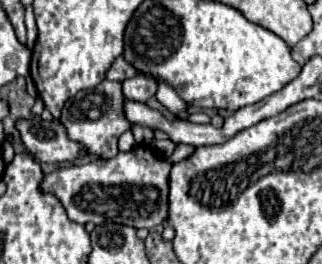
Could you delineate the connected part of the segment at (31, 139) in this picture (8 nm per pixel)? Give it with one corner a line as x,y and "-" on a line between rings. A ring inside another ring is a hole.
29,118
19,120
17,128
23,144
37,162
61,164
87,154
83,144
67,138
67,130
57,120
43,122
41,118

